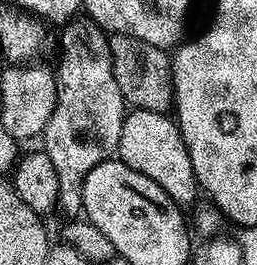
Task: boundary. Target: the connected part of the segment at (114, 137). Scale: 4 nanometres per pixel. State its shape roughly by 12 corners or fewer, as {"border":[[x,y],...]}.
{"border":[[83,20],[64,30],[58,98],[41,146],[58,209],[83,208],[85,176],[116,157],[125,117],[117,76],[79,76]]}

